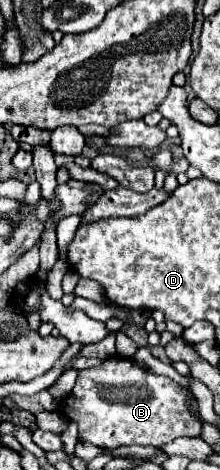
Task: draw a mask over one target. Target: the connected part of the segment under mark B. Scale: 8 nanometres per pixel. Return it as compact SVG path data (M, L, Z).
M111 357L97 367L83 369L77 375L73 391L59 401L59 413L75 421L79 439L103 449L121 445L151 445L159 447L177 437L199 437L201 423L189 413L185 395L189 391L179 387L169 377L157 375L145 367L131 363L131 359Z

